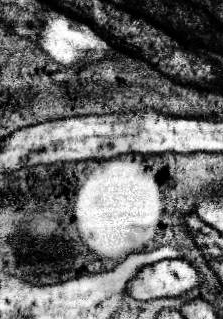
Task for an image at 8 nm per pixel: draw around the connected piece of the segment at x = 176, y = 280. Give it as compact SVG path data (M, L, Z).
M161 260L157 264L141 268L131 280L127 292L135 300L177 298L193 288L201 286L201 274L195 264L187 260Z

